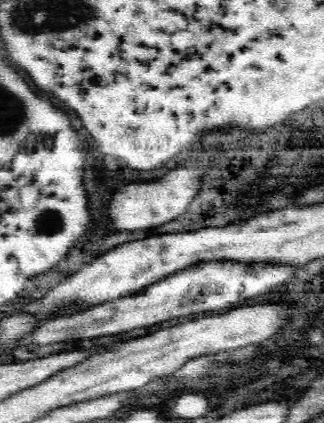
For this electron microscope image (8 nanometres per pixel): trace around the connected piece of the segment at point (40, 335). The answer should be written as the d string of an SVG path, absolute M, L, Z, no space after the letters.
M233 259L193 263L179 272L167 276L165 280L147 286L139 294L109 300L109 302L90 308L85 313L76 316L47 320L37 326L33 335L24 337L17 347L45 346L53 344L53 342L65 342L71 338L93 338L93 336L105 336L105 334L119 334L119 332L127 332L127 330L133 330L139 326L157 324L161 320L189 316L195 312L235 308L236 305L251 301L251 298L255 298L255 296L265 295L267 290L271 290L277 284L283 284L285 280L293 278L293 274L296 273L295 270L241 270L241 266L237 266L237 261L233 261Z

